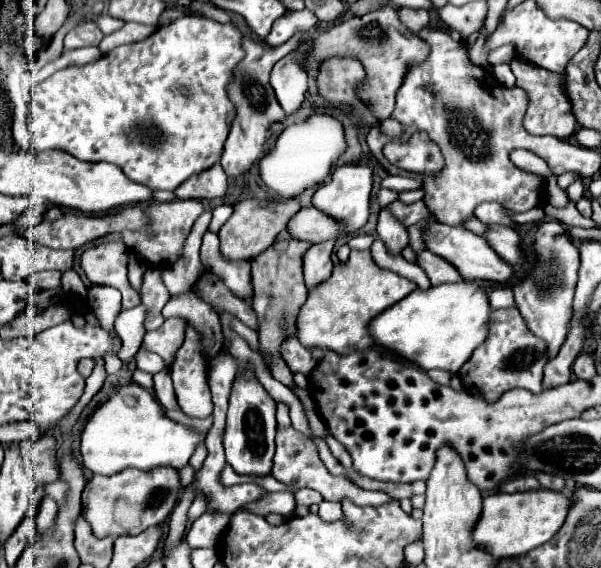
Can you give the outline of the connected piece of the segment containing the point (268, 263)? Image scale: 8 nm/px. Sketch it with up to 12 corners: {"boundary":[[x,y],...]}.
{"boundary":[[286,230],[252,260],[266,366],[296,336],[302,256]]}

